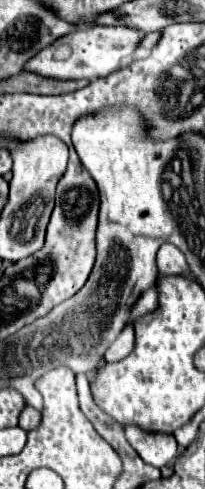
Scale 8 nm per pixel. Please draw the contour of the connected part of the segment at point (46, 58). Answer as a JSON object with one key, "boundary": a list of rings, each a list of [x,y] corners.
{"boundary":[[[92,25],[90,29],[84,31],[70,31],[68,35],[60,37],[56,43],[48,45],[46,49],[38,51],[36,57],[32,57],[26,65],[24,71],[42,75],[42,77],[52,77],[58,81],[70,81],[70,79],[98,79],[106,77],[108,73],[116,71],[122,61],[132,57],[136,51],[136,45],[140,43],[144,35],[136,29],[128,27],[104,27],[104,25]]]}

